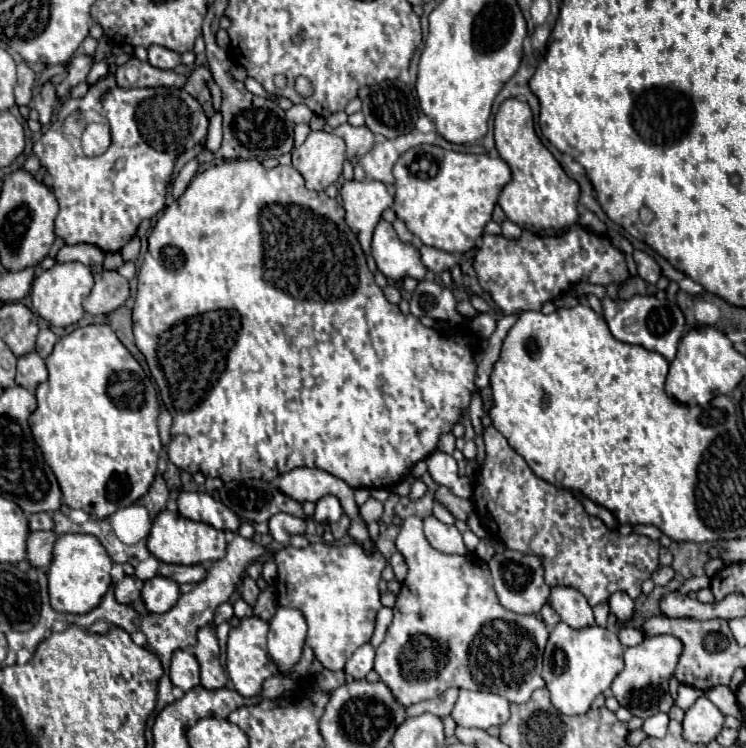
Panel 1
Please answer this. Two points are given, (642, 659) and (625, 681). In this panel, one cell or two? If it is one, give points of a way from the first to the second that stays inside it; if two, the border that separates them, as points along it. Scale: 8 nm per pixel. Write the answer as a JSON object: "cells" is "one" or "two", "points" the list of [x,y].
{"cells":"one","points":[[644,675]]}

